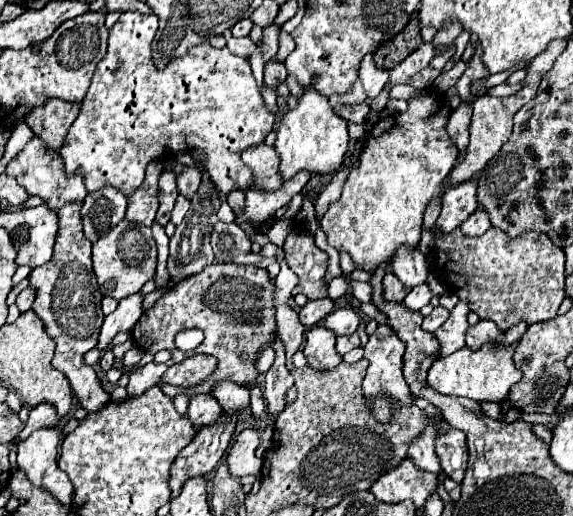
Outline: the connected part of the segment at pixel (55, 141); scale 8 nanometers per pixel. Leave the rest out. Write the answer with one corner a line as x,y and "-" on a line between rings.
52,98
46,104
32,108
26,114
26,124
32,128
34,134
38,134
50,146
50,150
60,150
78,112
80,104

